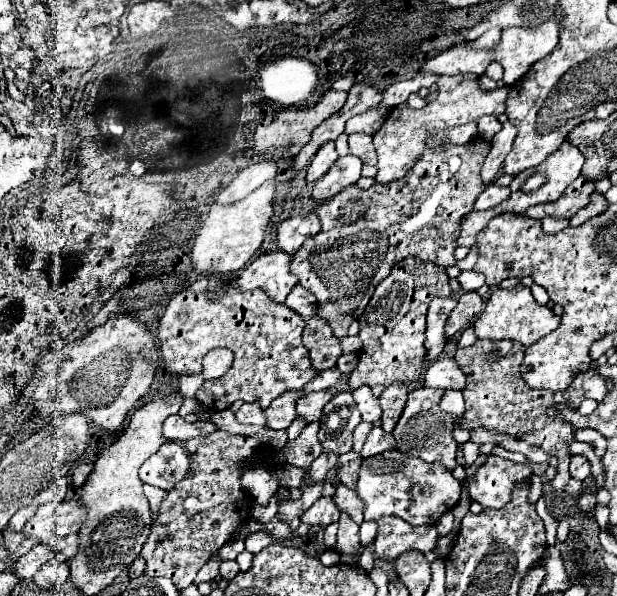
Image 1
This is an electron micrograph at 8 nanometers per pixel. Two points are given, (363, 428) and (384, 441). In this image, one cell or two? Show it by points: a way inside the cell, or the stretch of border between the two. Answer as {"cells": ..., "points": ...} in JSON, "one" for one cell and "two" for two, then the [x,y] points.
{"cells":"two","points":[[361,453],[364,443],[368,438],[369,432],[375,427],[375,424]]}

